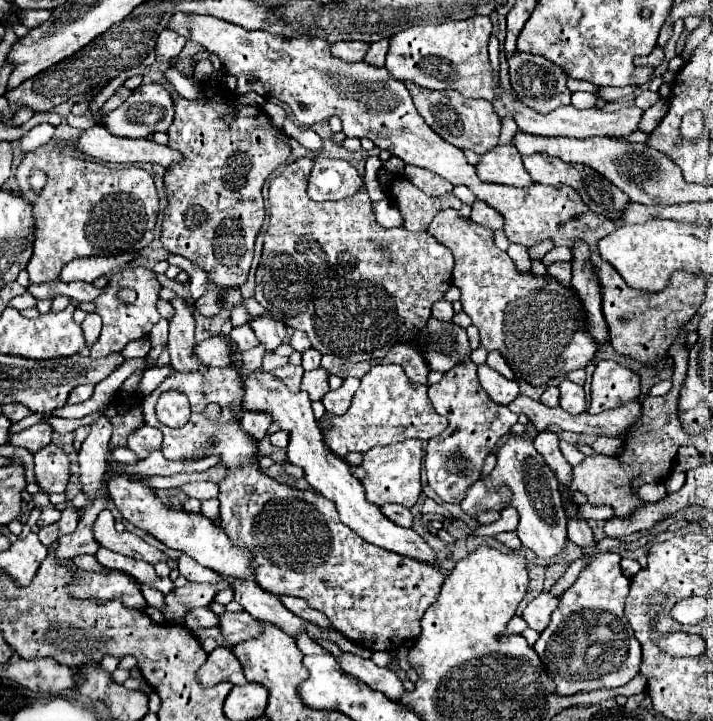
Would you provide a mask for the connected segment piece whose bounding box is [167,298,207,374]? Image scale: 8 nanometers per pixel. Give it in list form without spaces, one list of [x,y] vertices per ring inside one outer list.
[[[175,298],[173,302],[175,316],[169,322],[169,342],[167,348],[171,352],[171,366],[177,372],[205,372],[207,366],[201,364],[201,360],[195,356],[195,320],[191,310],[181,298]]]

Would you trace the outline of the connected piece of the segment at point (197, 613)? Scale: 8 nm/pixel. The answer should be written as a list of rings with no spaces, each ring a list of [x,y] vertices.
[[[193,608],[187,616],[187,626],[191,630],[215,628],[215,626],[219,626],[219,616],[213,614],[209,608]]]

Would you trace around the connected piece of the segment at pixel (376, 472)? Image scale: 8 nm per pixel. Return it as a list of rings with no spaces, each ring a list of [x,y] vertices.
[[[409,440],[409,442],[399,442],[393,446],[377,446],[369,452],[365,452],[363,468],[367,472],[367,478],[363,482],[365,486],[365,496],[369,502],[383,506],[383,504],[401,504],[405,508],[413,508],[419,492],[421,492],[421,482],[419,482],[419,472],[421,472],[421,440]]]

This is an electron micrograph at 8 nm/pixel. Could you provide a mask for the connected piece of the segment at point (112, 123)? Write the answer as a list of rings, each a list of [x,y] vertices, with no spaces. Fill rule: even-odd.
[[[149,82],[133,90],[131,96],[117,110],[113,110],[103,118],[103,122],[111,134],[127,136],[127,138],[149,138],[155,132],[167,132],[167,128],[173,122],[173,114],[175,114],[175,106],[171,94],[159,82]]]

